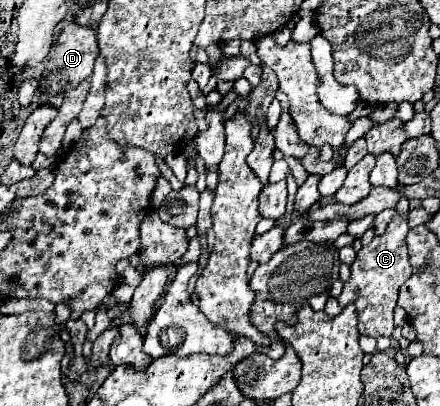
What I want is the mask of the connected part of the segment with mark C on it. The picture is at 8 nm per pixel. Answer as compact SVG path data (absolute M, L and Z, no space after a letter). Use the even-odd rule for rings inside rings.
M395 212L385 234L373 238L373 242L369 246L363 246L359 250L355 262L351 264L351 280L343 286L343 292L337 298L341 306L347 306L349 302L353 302L357 306L359 332L365 336L373 336L373 338L391 336L393 308L397 304L399 288L413 274L413 268L411 268L409 256L407 256L407 246L405 246L405 234L409 232L409 224L407 224L409 216L407 214L409 212L405 212L405 214Z

